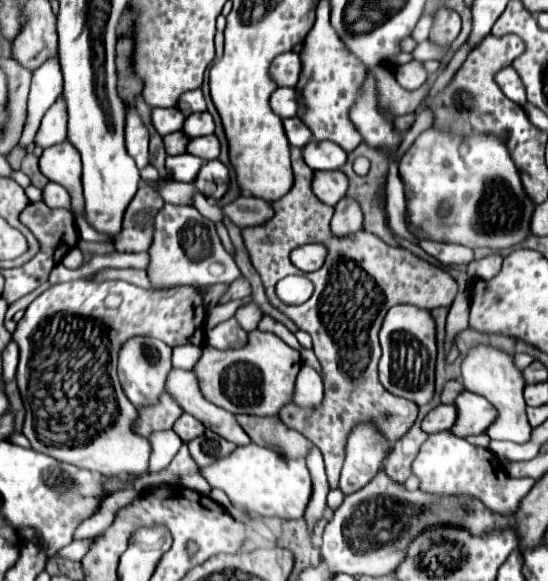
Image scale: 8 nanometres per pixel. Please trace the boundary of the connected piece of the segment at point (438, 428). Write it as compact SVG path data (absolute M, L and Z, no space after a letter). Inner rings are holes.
M439 405L433 411L427 413L427 417L421 423L421 429L425 433L441 433L441 431L449 431L455 423L457 417L457 409L455 405Z

